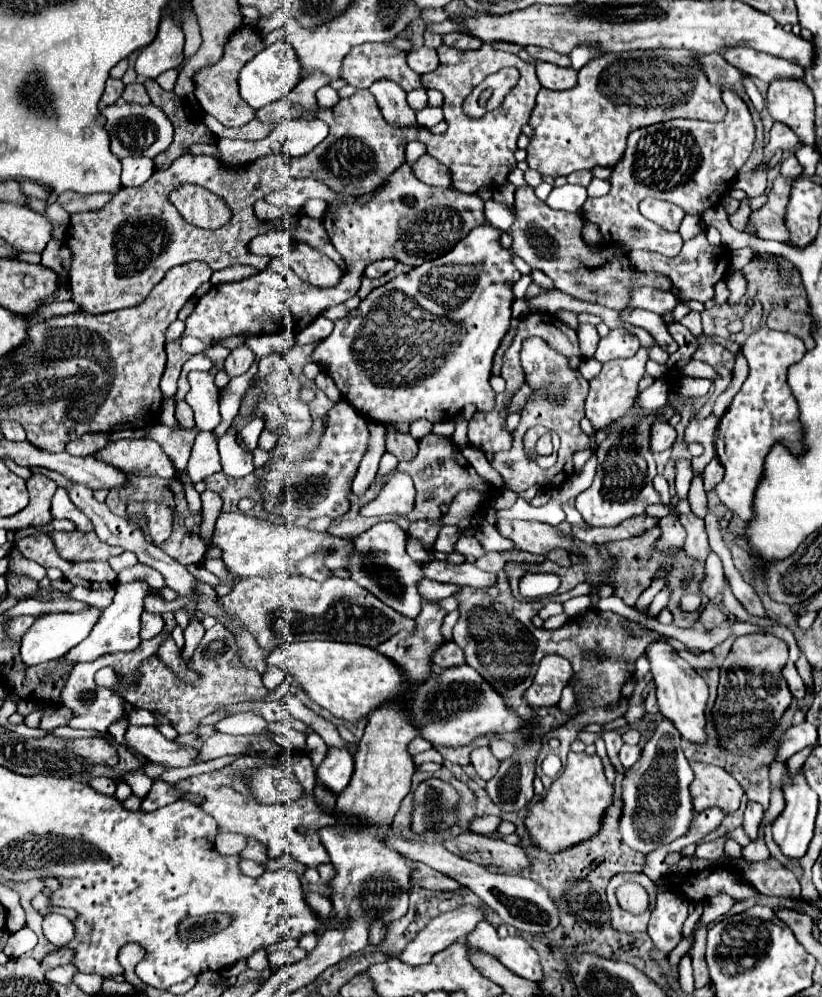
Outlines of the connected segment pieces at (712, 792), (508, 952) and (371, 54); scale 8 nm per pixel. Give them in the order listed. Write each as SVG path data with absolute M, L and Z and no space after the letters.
M690 761L694 771L694 781L690 783L690 795L694 811L700 813L708 805L720 805L726 813L732 813L740 807L744 791L740 783L722 767Z
M474 929L474 933L468 935L468 943L492 953L494 957L498 957L502 965L506 965L510 971L514 971L524 979L530 981L544 979L538 953L522 937L512 937L512 935L498 937L496 929Z
M364 43L364 45L352 47L350 53L348 53L348 55L344 57L344 61L342 61L340 77L342 77L348 85L352 85L352 87L356 87L356 89L368 89L372 83L382 81L382 79L390 79L390 81L398 83L406 93L422 87L420 75L414 73L414 71L408 67L408 63L406 63L406 53L400 51L400 49L396 49L396 47L390 45L390 43Z

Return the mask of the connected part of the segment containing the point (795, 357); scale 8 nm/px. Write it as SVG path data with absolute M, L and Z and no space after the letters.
M764 327L748 337L742 345L742 353L750 365L750 375L720 419L718 431L724 433L716 445L716 451L720 463L726 469L726 477L716 485L714 491L730 511L734 511L740 519L750 521L754 517L754 491L764 475L764 459L770 449L780 443L790 453L804 453L804 429L800 423L800 411L788 387L786 375L788 367L803 358L806 347L798 337Z

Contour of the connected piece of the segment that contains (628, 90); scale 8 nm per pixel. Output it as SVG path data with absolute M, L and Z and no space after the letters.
M686 49L606 53L580 69L580 81L574 89L540 89L530 117L530 127L534 129L526 149L530 169L560 177L598 165L614 167L624 155L626 139L634 129L680 117L722 121L726 115L720 97L722 87L708 81L694 57L696 55Z

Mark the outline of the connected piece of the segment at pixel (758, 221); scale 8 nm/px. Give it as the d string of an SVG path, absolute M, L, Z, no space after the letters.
M778 175L774 179L772 191L768 195L768 203L762 209L752 211L748 231L756 229L760 239L772 239L772 241L780 241L784 245L796 247L790 241L788 227L784 225L784 213L786 213L788 201L790 201L790 189L792 189L794 179L796 177L782 177L782 175Z

